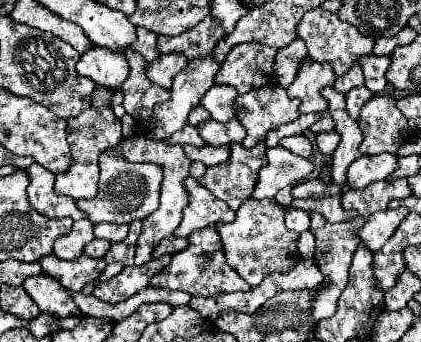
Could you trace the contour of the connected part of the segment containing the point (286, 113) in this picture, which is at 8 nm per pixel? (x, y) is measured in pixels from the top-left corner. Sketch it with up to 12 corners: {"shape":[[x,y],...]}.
{"shape":[[269,82],[233,102],[245,148],[299,116],[299,102]]}

